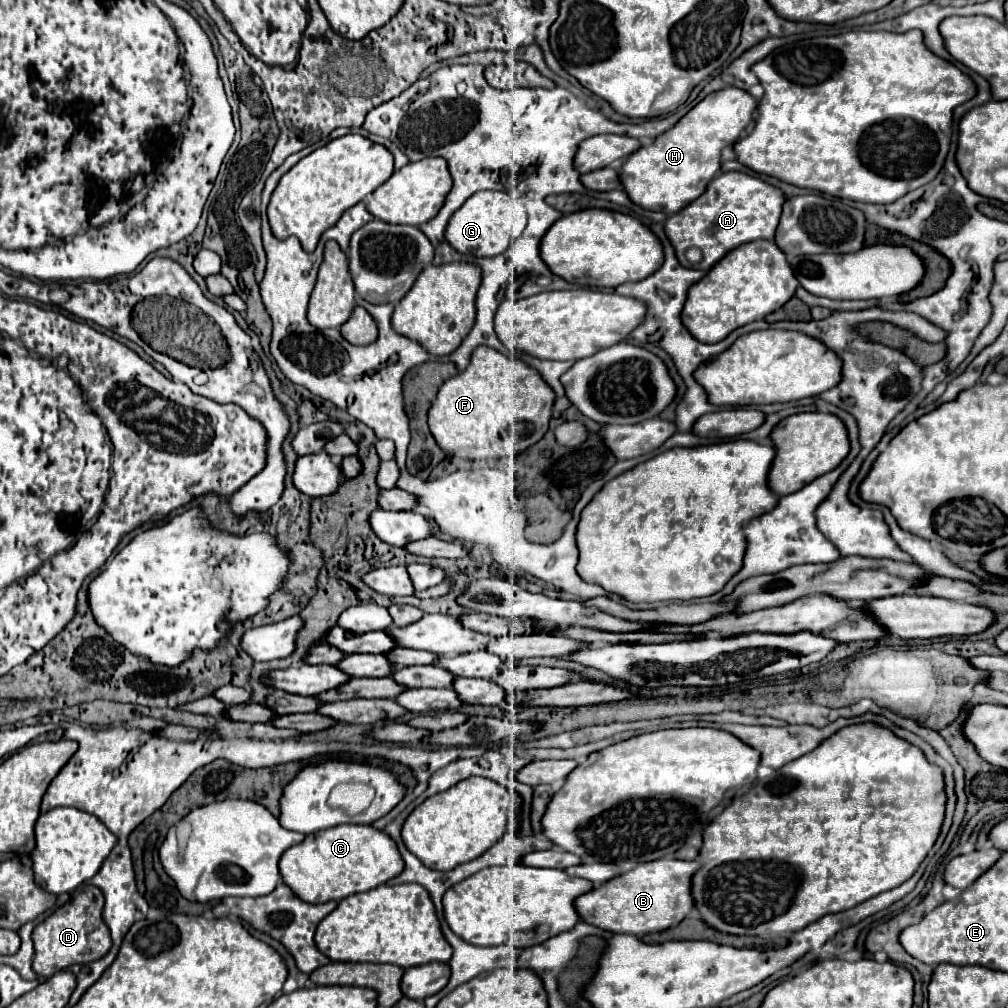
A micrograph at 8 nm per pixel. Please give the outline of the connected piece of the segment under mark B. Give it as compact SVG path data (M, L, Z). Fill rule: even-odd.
M671 858L639 864L635 870L625 872L605 882L603 886L579 896L575 900L575 908L581 920L615 934L643 936L651 932L663 932L667 928L677 926L695 908L691 880L699 868L701 868L699 860L685 862Z

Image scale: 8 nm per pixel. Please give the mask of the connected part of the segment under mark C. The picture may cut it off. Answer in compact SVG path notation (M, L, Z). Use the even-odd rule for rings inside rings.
M339 824L309 834L301 844L291 846L281 856L281 878L309 904L343 900L345 896L367 892L399 876L403 870L405 862L395 840L387 832L365 824Z

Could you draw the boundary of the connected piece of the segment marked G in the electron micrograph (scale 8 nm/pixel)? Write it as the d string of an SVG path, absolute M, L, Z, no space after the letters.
M485 190L475 192L449 220L445 238L447 242L461 254L473 254L473 256L497 256L509 248L509 242L513 242L525 228L527 228L529 216L521 200L511 198L509 194Z

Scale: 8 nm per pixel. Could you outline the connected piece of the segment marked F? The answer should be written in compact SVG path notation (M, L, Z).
M489 346L473 352L465 372L449 378L429 410L429 430L447 454L469 460L517 456L543 438L549 428L555 392L529 364Z

